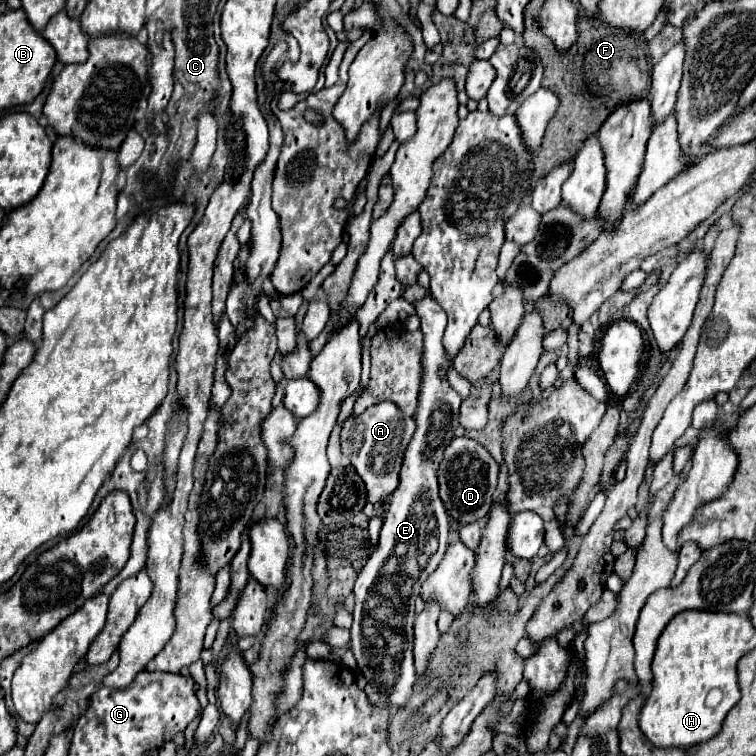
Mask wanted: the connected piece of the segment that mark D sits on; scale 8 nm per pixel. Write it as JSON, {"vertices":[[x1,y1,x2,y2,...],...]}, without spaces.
{"vertices":[[467,436,453,438,443,452,443,460,439,462,437,480,439,498,445,504,447,516,457,524,471,524,483,520,487,516,487,510,491,510,493,494,499,484,499,464,477,440,471,440]]}

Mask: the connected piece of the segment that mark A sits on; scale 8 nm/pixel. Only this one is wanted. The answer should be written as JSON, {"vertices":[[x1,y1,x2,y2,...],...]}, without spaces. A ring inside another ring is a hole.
{"vertices":[[379,402,367,408,363,414,345,420,341,430,341,446,343,452,351,458,351,464,355,466,357,474,363,478,367,486,367,500,371,504,379,504,397,488,399,470,403,464,403,450,407,448,407,442,411,440,413,432,413,416,405,416,393,402]]}

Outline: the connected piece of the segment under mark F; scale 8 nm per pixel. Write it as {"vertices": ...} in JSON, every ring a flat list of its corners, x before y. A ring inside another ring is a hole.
{"vertices":[[583,16,579,18,579,40,575,42,575,46,571,46,567,54,559,54,555,46,551,44,551,40,543,38,543,34,539,32,541,32,539,26,531,26,531,24,525,26,523,42,529,50,535,50,535,54,539,54,545,66,541,86,547,90,553,90,553,94,561,102,557,114,549,120,549,126,543,136,543,144,533,160,535,176,543,178,555,166,563,164,569,158,575,158,585,138,591,134,597,134,605,118,619,104,623,102,627,104,627,102,645,98,649,94,653,62,659,62,659,58,663,58,663,54,671,46,683,40,683,30,667,24,649,42,649,48,647,48,647,40,641,34,625,36,625,30,609,28,609,26,599,24,597,20,591,22,591,18],[575,100,577,100,577,112,575,112]]}

